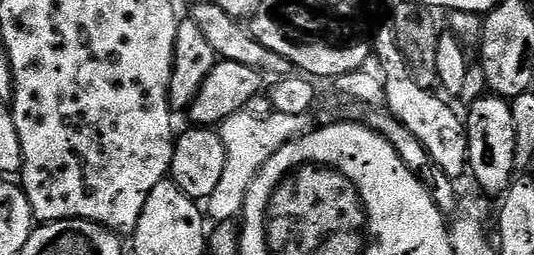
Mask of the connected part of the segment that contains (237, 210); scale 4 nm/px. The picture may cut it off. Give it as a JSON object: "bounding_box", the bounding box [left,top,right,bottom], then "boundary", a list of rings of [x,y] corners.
{"bounding_box":[204,110,312,224],"boundary":[[[271,110],[268,117],[252,117],[252,113],[238,111],[222,122],[220,134],[226,150],[224,173],[220,176],[220,185],[216,185],[216,193],[212,193],[204,203],[209,218],[215,224],[229,219],[237,220],[241,216],[252,181],[258,176],[268,157],[272,157],[272,153],[276,153],[284,145],[299,139],[301,135],[311,130],[310,121],[312,121],[310,115],[293,115]]]}

